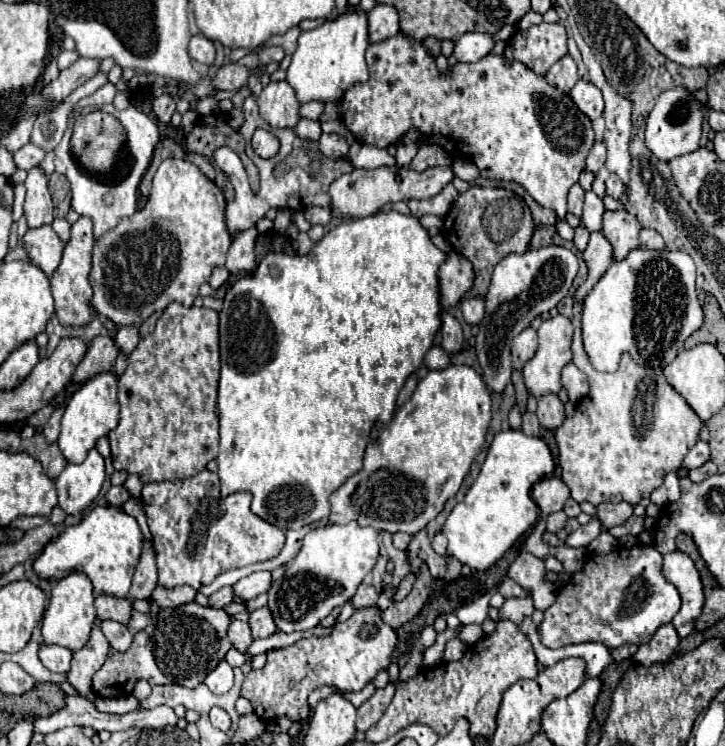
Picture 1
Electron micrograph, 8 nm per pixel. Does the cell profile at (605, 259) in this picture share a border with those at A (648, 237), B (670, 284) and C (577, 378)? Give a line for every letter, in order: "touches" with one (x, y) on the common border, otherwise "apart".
A: apart
B: touches (596, 282)
C: apart

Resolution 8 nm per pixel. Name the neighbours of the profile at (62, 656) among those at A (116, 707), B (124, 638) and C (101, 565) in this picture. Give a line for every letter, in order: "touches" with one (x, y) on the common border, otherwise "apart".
A: apart
B: apart
C: apart

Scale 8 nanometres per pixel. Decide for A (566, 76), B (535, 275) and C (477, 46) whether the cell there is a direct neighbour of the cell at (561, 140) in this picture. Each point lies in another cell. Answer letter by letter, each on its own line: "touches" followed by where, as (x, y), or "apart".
A: touches (554, 86)
B: apart
C: touches (476, 61)

